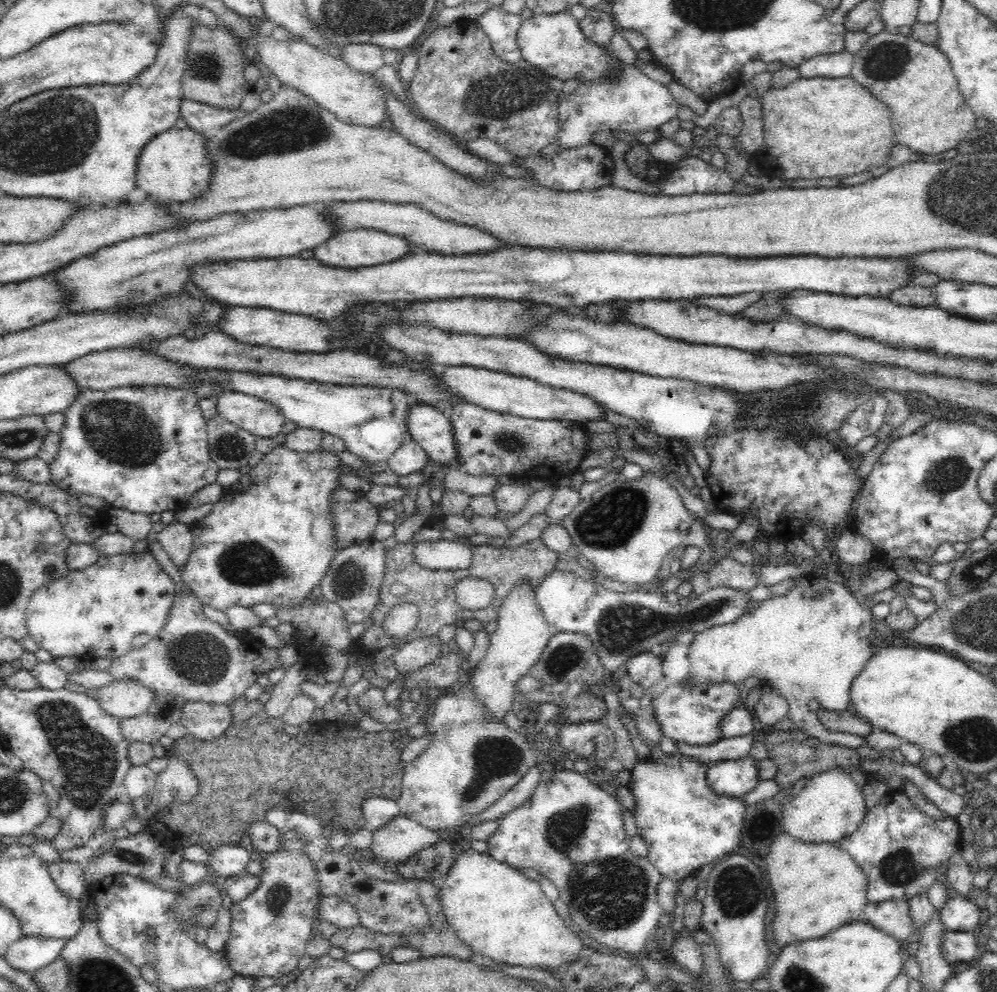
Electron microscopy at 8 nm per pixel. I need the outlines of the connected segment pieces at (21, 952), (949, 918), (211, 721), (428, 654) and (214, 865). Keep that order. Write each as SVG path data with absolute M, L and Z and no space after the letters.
M28 936L20 938L8 947L4 958L8 965L18 971L29 972L54 962L67 940L55 940L54 938L39 938Z
M951 895L938 912L944 929L950 932L968 932L978 924L981 918L980 908L968 897Z
M185 702L181 709L180 724L196 739L212 741L226 733L232 721L227 704L206 702Z
M438 636L408 641L398 647L390 659L398 674L406 675L437 660L443 645Z
M239 844L220 845L214 848L210 855L210 873L216 880L244 873L246 864L250 860L248 850Z

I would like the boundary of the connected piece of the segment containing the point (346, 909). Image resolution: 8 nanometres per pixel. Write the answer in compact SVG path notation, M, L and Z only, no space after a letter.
M322 896L317 906L317 912L322 921L326 920L339 929L359 925L359 914L356 907L335 896Z

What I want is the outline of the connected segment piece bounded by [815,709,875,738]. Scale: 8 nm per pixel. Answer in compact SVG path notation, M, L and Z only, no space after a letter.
M819 709L815 714L822 726L831 732L848 733L865 738L875 730L866 720L858 717L851 710L829 712Z

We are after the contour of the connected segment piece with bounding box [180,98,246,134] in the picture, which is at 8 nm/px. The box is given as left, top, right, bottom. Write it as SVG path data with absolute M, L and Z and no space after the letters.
M182 98L180 102L180 118L184 120L188 128L198 133L209 134L231 120L244 116L245 113L240 108L236 110L214 108L214 106L187 98Z

